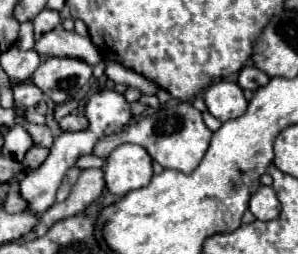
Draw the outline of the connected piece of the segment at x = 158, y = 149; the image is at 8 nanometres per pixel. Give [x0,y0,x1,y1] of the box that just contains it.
[93,102,213,172]

